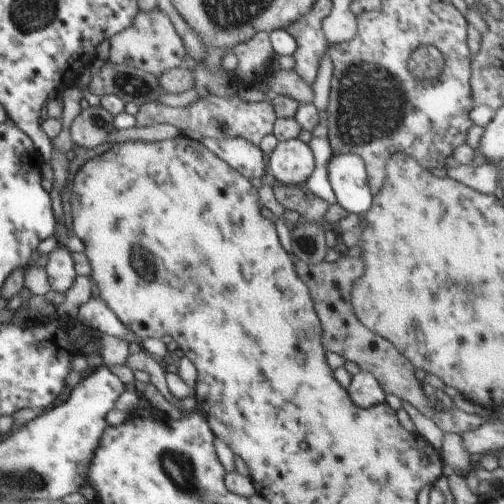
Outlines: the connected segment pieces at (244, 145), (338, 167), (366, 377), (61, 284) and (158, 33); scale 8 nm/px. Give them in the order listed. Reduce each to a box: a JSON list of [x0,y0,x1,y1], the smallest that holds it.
[[199,137,267,180],[327,154,373,217],[345,371,385,409],[44,246,77,294],[108,6,187,77]]

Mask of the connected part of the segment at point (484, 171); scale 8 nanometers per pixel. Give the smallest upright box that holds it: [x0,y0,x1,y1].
[447,163,501,194]

